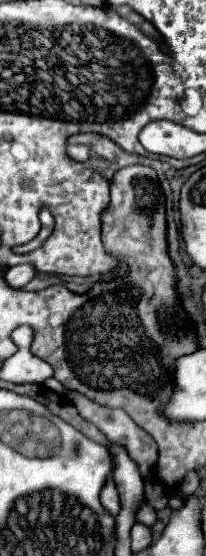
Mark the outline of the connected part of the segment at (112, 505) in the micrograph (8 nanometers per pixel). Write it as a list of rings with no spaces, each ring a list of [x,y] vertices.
[[[111,478],[107,480],[107,484],[105,484],[103,492],[101,492],[101,502],[103,502],[103,506],[109,510],[111,516],[117,516],[117,514],[121,512],[121,498],[119,498],[119,494],[117,494],[115,484],[111,484]]]

